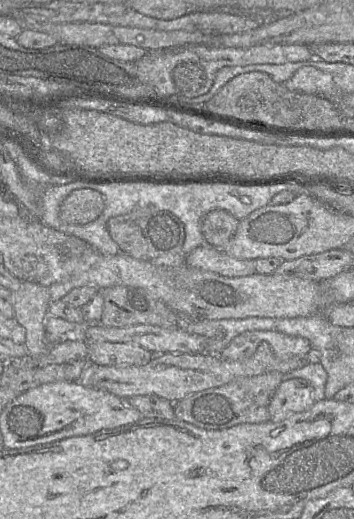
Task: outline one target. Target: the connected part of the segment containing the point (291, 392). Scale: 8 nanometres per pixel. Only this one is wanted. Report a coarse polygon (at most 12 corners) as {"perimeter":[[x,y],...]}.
{"perimeter":[[303,378],[284,379],[269,404],[279,422],[315,403]]}

